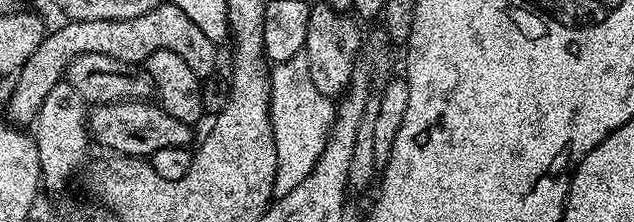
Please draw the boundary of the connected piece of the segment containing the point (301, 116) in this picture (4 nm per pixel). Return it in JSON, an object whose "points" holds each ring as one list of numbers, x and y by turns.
{"points":[[305,52,294,55,294,59,277,61,271,66,270,115,274,127,274,143,278,147,278,171,274,179,276,197,294,191,314,171,322,151,326,151,332,125,336,121,336,105,333,98,322,95,310,79,310,63]]}

